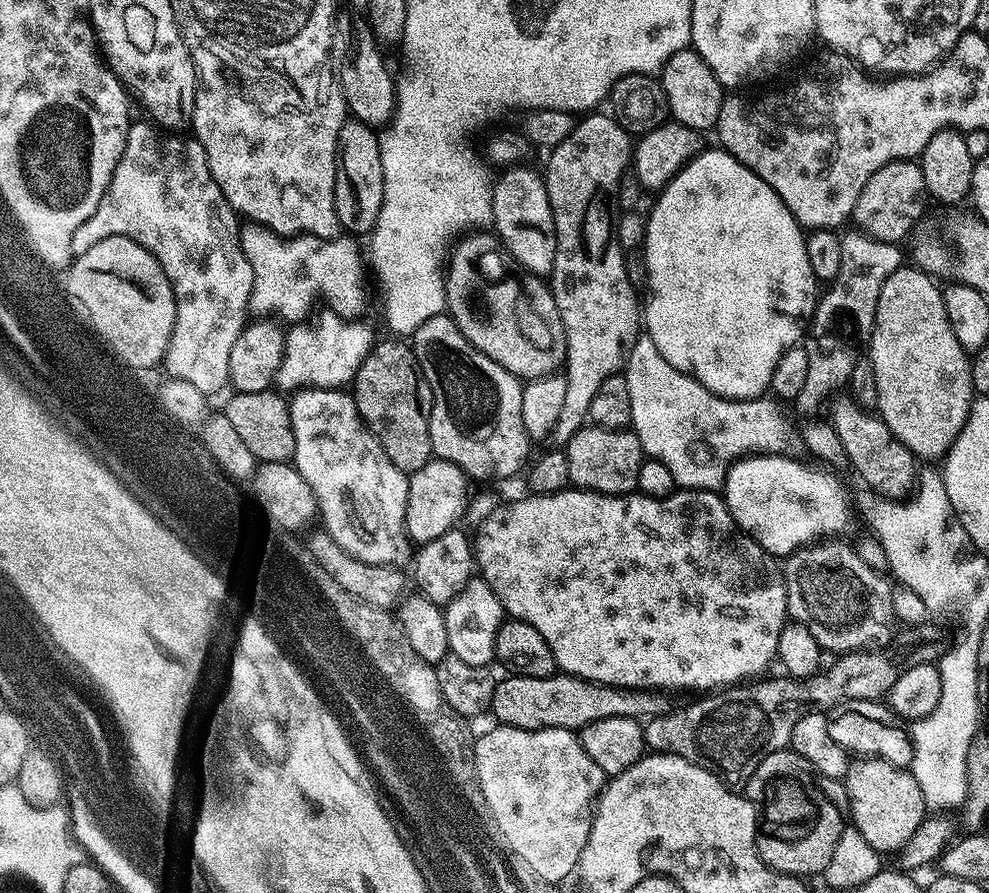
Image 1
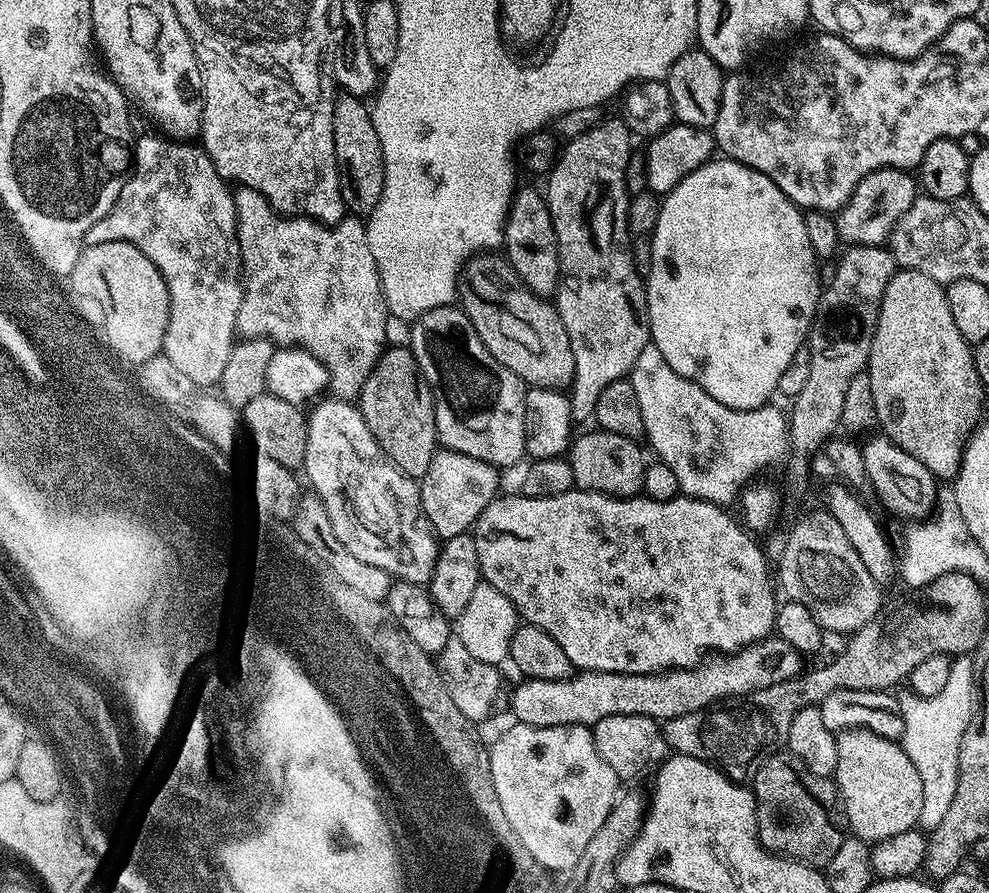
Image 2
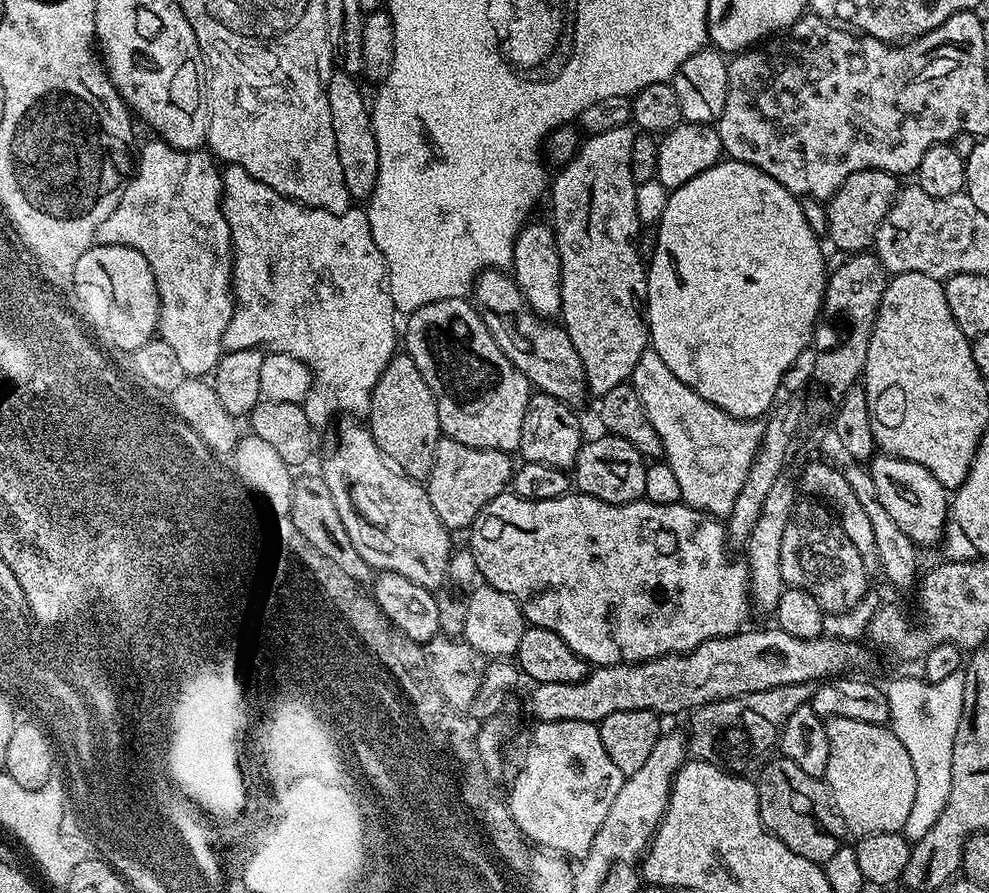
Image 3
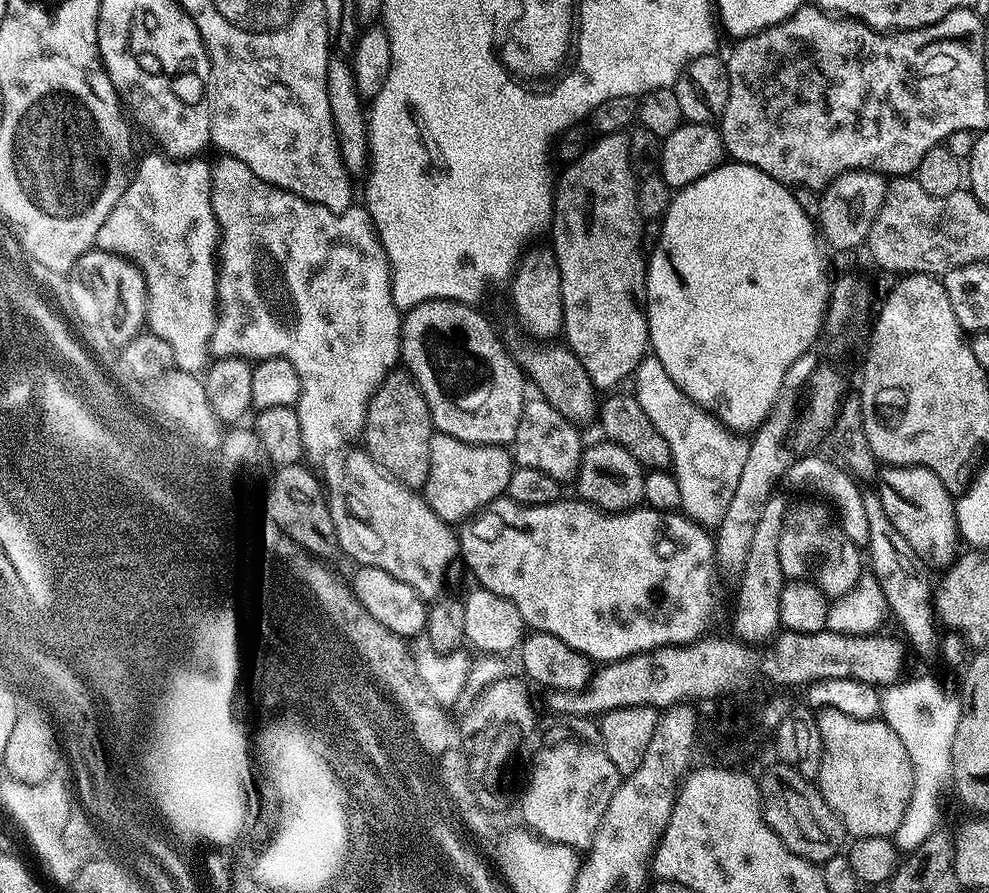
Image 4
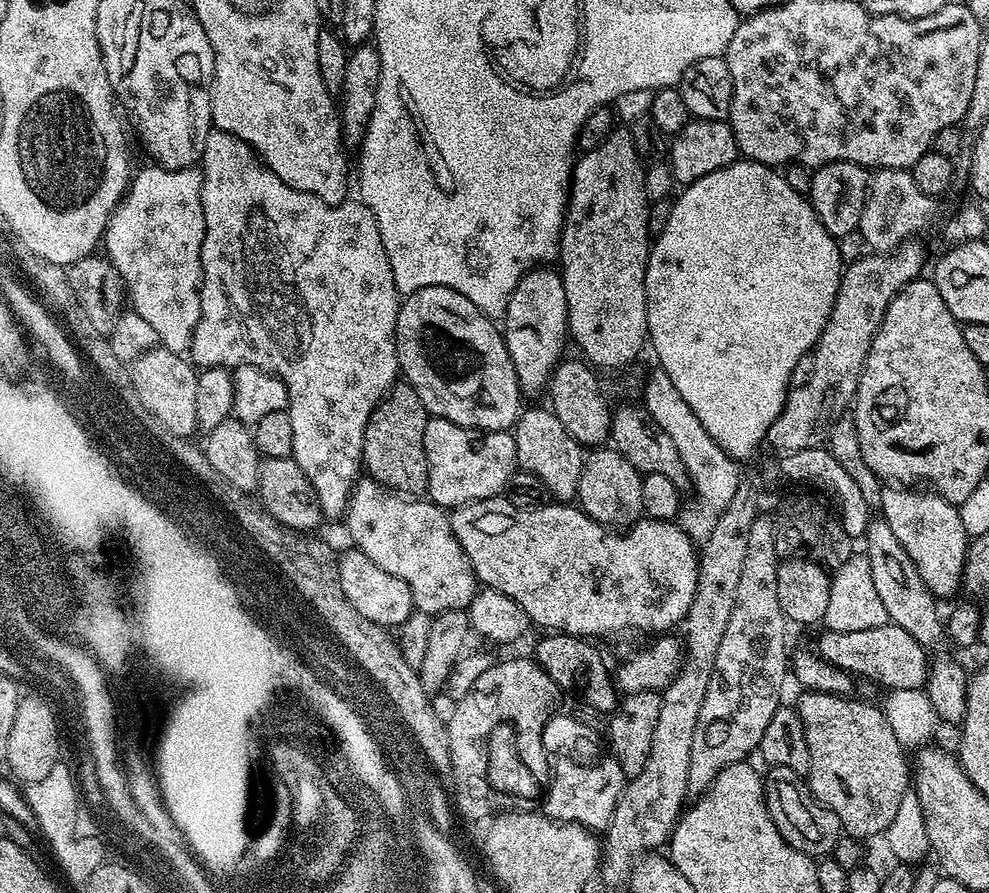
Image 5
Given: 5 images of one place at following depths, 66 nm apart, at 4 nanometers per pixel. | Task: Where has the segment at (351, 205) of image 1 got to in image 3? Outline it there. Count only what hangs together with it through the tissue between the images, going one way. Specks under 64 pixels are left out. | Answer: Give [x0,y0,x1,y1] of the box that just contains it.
[326,70,378,202]

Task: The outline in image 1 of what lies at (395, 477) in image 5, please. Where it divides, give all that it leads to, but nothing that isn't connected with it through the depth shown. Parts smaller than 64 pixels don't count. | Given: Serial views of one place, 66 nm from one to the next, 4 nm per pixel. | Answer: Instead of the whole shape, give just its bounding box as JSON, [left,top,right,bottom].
[350,338,434,474]

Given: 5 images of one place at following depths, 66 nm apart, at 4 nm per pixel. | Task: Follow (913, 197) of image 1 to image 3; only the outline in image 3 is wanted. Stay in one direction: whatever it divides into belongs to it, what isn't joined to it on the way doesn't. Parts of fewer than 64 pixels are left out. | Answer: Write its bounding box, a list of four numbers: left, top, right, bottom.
[827,170,898,254]

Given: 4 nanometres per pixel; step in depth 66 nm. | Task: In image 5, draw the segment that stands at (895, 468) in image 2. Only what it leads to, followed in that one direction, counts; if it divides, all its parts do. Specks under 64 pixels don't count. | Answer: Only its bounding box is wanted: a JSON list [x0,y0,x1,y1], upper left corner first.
[880,486,970,596]

